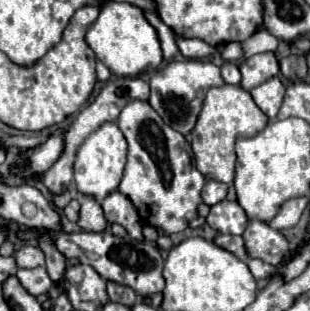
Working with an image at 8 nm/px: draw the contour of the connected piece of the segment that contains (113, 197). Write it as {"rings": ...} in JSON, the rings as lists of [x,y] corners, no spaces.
{"rings":[[[111,192],[101,202],[101,208],[103,208],[103,214],[109,224],[113,224],[113,222],[121,224],[133,240],[143,242],[143,234],[141,234],[143,220],[139,220],[139,214],[135,212],[135,206],[131,204],[131,200],[127,200],[127,196],[123,196],[121,192]]]}

